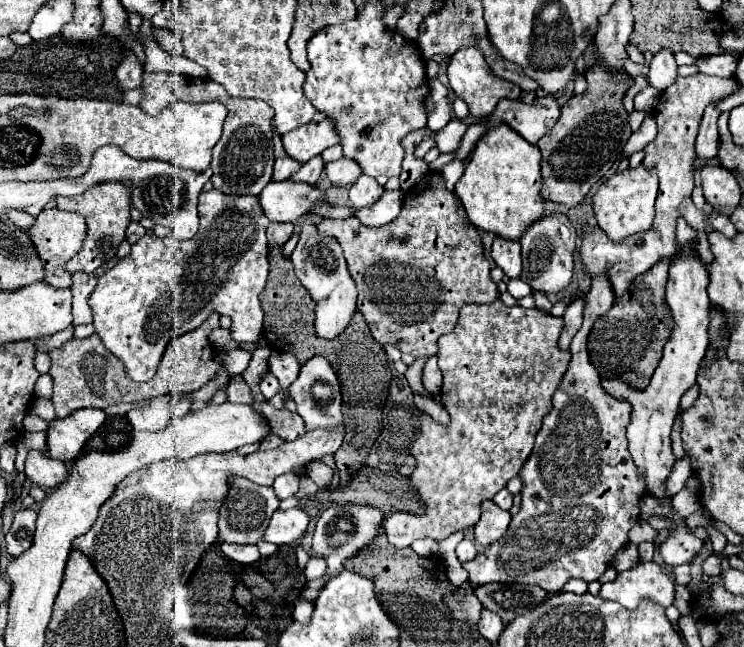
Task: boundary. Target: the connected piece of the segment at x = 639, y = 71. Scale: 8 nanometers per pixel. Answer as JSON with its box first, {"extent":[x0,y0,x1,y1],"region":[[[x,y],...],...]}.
{"extent":[623,60,649,78],"region":[[[627,60],[624,62],[623,67],[624,70],[634,78],[639,75],[642,75],[645,78],[647,78],[647,74],[649,71],[649,66],[647,65],[640,65],[640,64],[633,63],[631,60]]]}

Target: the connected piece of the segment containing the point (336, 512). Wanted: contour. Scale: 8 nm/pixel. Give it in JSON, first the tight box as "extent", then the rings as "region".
{"extent":[314,505,384,583],"region":[[[330,505],[328,509],[324,509],[324,513],[320,515],[316,529],[314,529],[314,553],[318,557],[322,557],[328,563],[328,573],[320,579],[322,583],[326,583],[332,575],[336,575],[336,571],[340,571],[344,559],[356,555],[356,551],[360,551],[360,547],[364,547],[364,543],[372,543],[376,529],[380,529],[384,517],[378,511],[372,511],[372,507],[356,507],[356,505]]]}

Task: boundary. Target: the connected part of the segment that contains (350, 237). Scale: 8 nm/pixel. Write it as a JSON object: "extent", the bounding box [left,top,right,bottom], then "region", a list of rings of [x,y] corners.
{"extent":[318,171,500,357],"region":[[[430,171],[434,175],[424,175],[424,179],[412,187],[406,195],[404,195],[404,205],[402,205],[402,211],[400,215],[384,225],[384,227],[364,227],[356,217],[348,217],[348,219],[322,219],[318,223],[318,235],[326,235],[326,237],[334,237],[342,251],[344,251],[344,257],[348,261],[348,271],[358,287],[358,311],[364,315],[374,339],[380,343],[380,345],[394,345],[396,349],[400,349],[402,353],[410,353],[414,357],[432,357],[438,353],[438,337],[444,335],[444,333],[450,333],[458,321],[458,311],[462,305],[468,305],[468,303],[492,303],[500,297],[498,289],[496,289],[496,283],[492,283],[490,279],[490,261],[484,257],[484,247],[482,247],[482,239],[480,239],[480,233],[474,225],[466,223],[460,215],[458,215],[458,203],[456,203],[456,197],[452,191],[444,189],[446,183],[442,179],[440,173],[436,171]]]}

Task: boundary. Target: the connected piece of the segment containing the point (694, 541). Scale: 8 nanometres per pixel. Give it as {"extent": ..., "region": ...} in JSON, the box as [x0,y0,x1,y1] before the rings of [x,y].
{"extent":[660,505,704,567],"region":[[[672,505],[668,507],[670,511],[664,517],[672,521],[672,527],[670,527],[670,537],[660,545],[660,555],[672,567],[682,565],[682,563],[692,563],[694,555],[702,551],[704,541],[688,531],[684,517],[680,517]]]}

